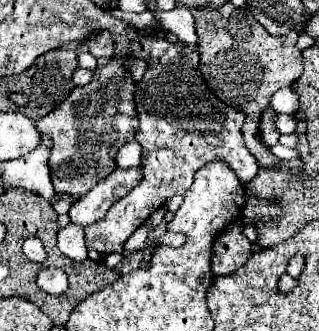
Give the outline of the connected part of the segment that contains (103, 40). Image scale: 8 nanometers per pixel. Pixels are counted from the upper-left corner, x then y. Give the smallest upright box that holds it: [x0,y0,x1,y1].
[85,32,115,58]

